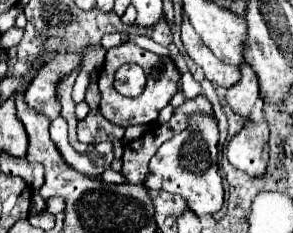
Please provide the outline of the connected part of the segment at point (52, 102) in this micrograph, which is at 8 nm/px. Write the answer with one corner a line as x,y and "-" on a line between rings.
58,54
52,58
52,62
44,64
24,92
26,104
38,114
48,116
50,120
58,118
56,84
62,78
62,74
70,72
74,66
78,66
78,62
78,54

